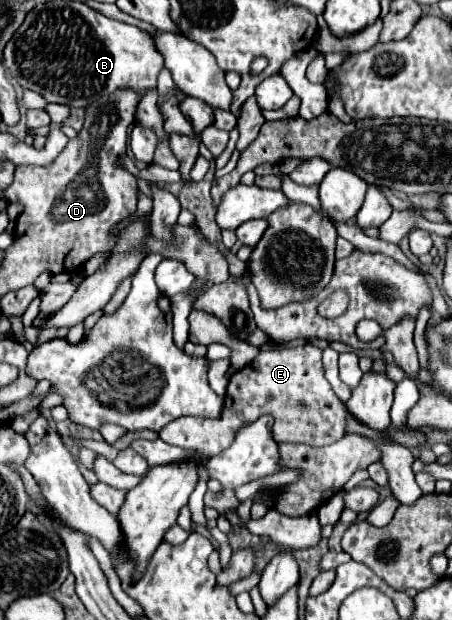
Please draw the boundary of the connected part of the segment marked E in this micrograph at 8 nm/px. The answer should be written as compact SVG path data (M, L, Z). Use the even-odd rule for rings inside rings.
M302 345L302 347L286 347L286 349L278 349L278 351L260 351L260 355L248 363L248 367L238 369L236 373L232 373L230 383L228 383L228 391L224 397L224 411L222 417L214 423L200 423L200 419L196 417L184 417L184 419L176 419L172 423L168 423L168 427L164 427L158 437L164 443L188 449L188 451L198 451L206 457L218 455L220 451L228 449L228 445L234 441L236 433L248 425L254 423L258 417L270 413L276 423L272 429L272 439L276 443L308 443L308 445L330 445L334 441L338 441L344 433L346 433L346 405L336 397L336 393L332 391L330 383L324 377L324 369L322 369L322 349L314 347L314 345Z

